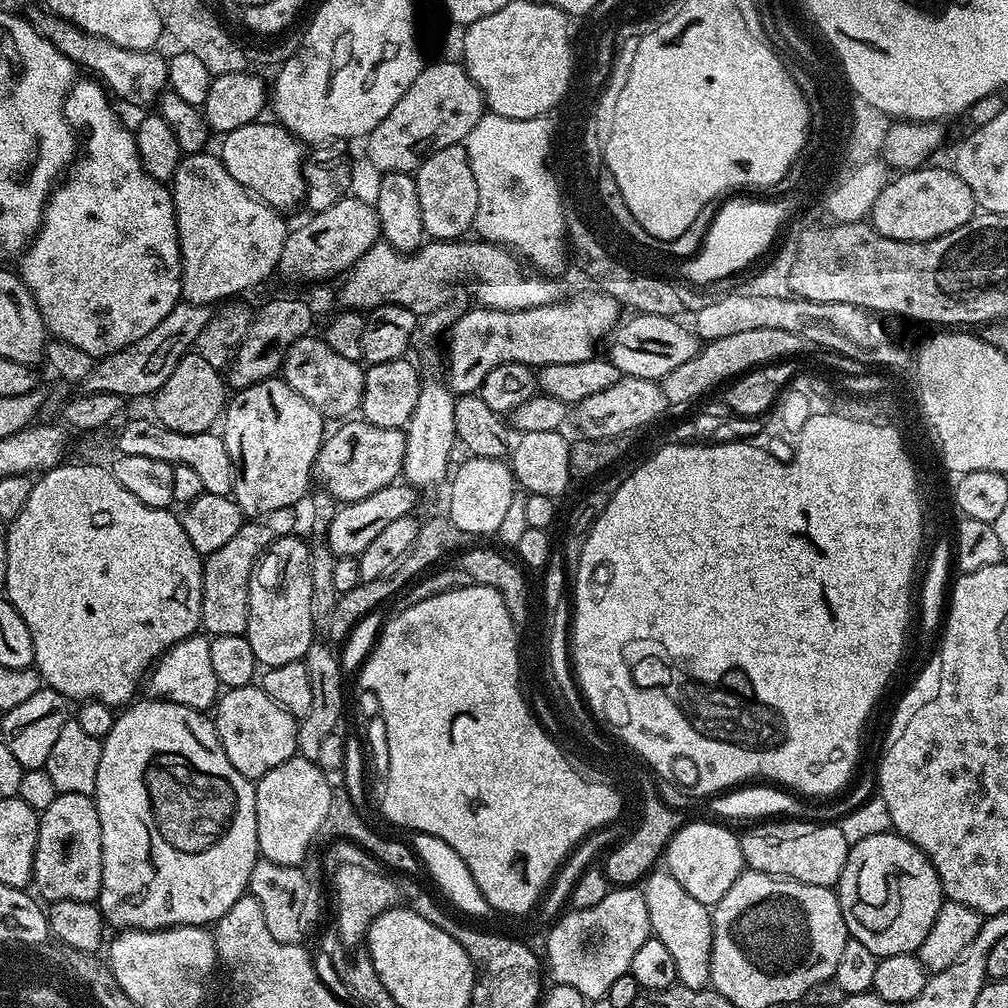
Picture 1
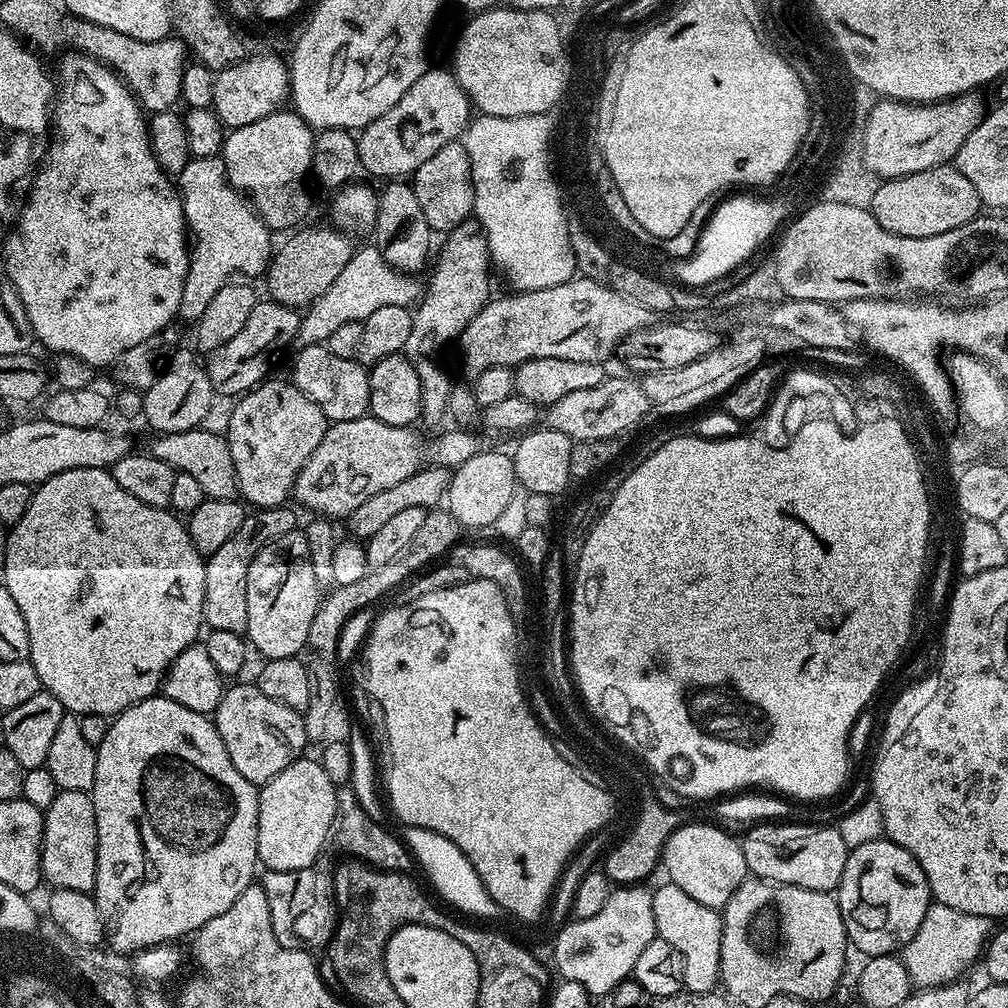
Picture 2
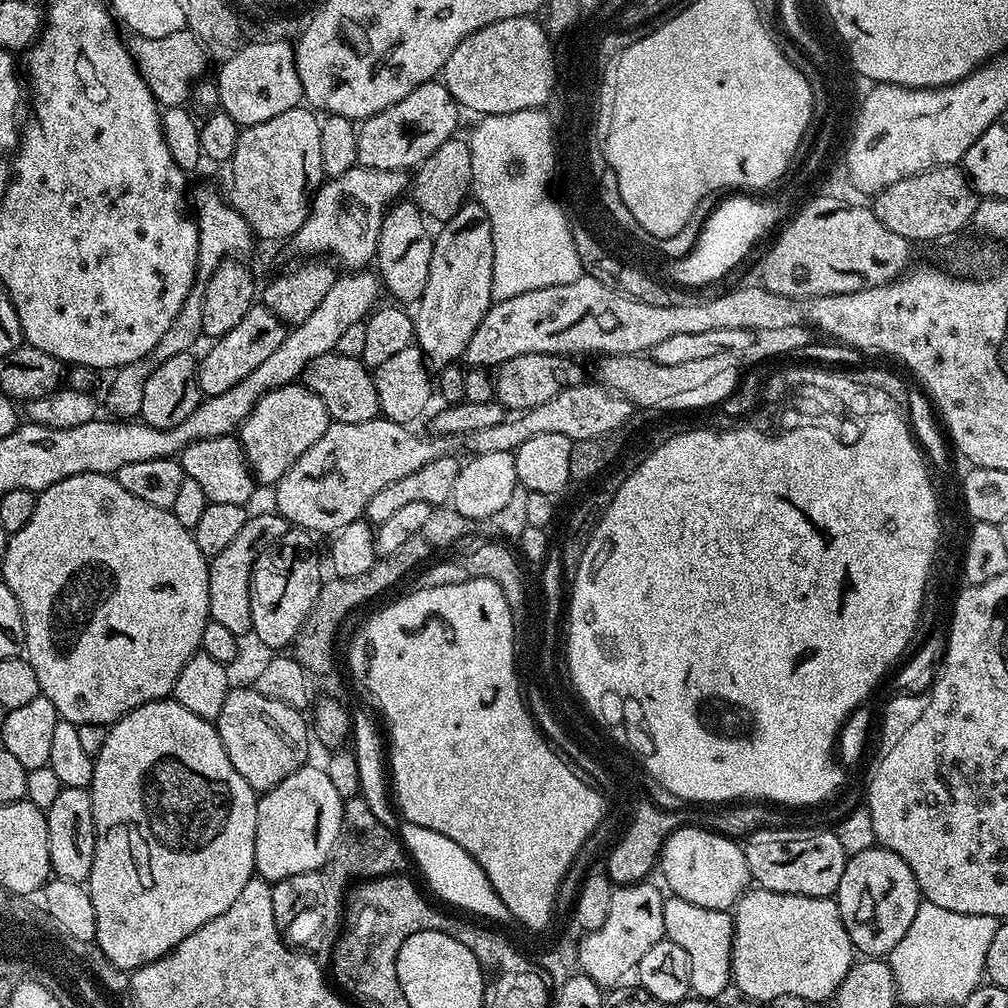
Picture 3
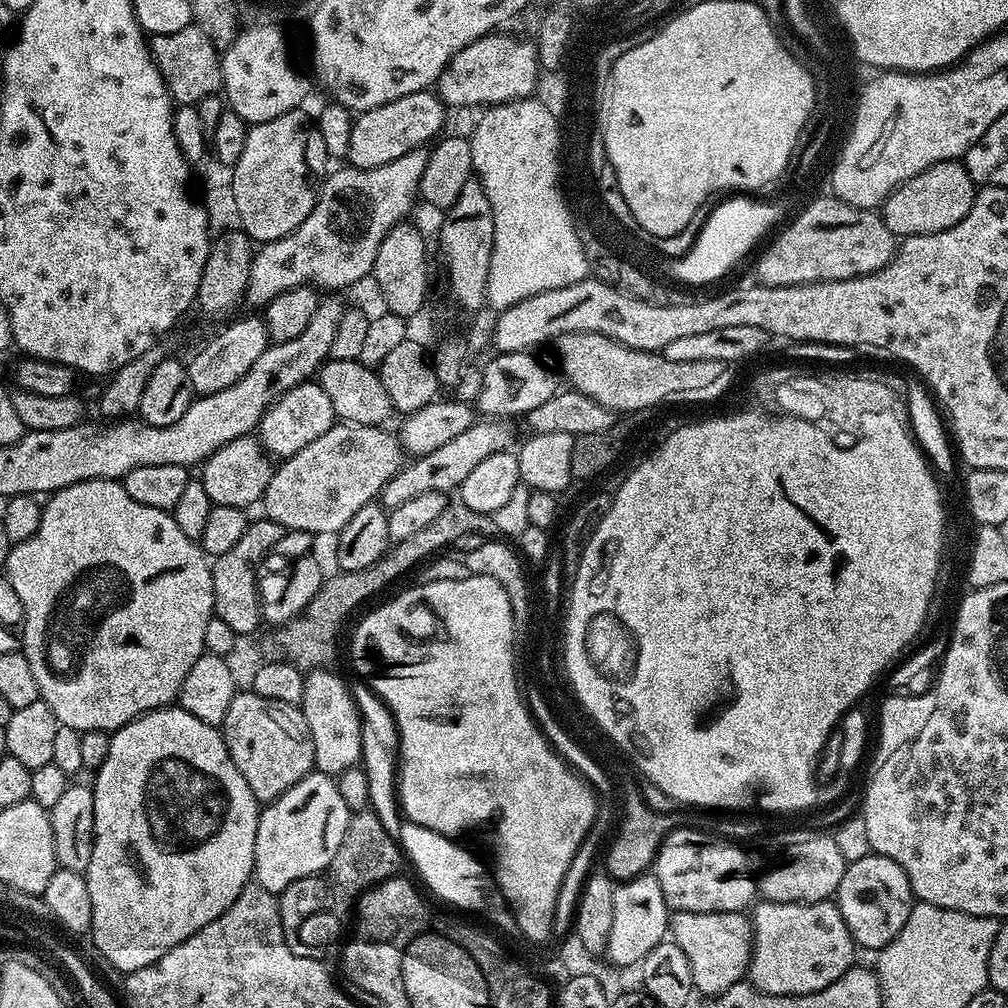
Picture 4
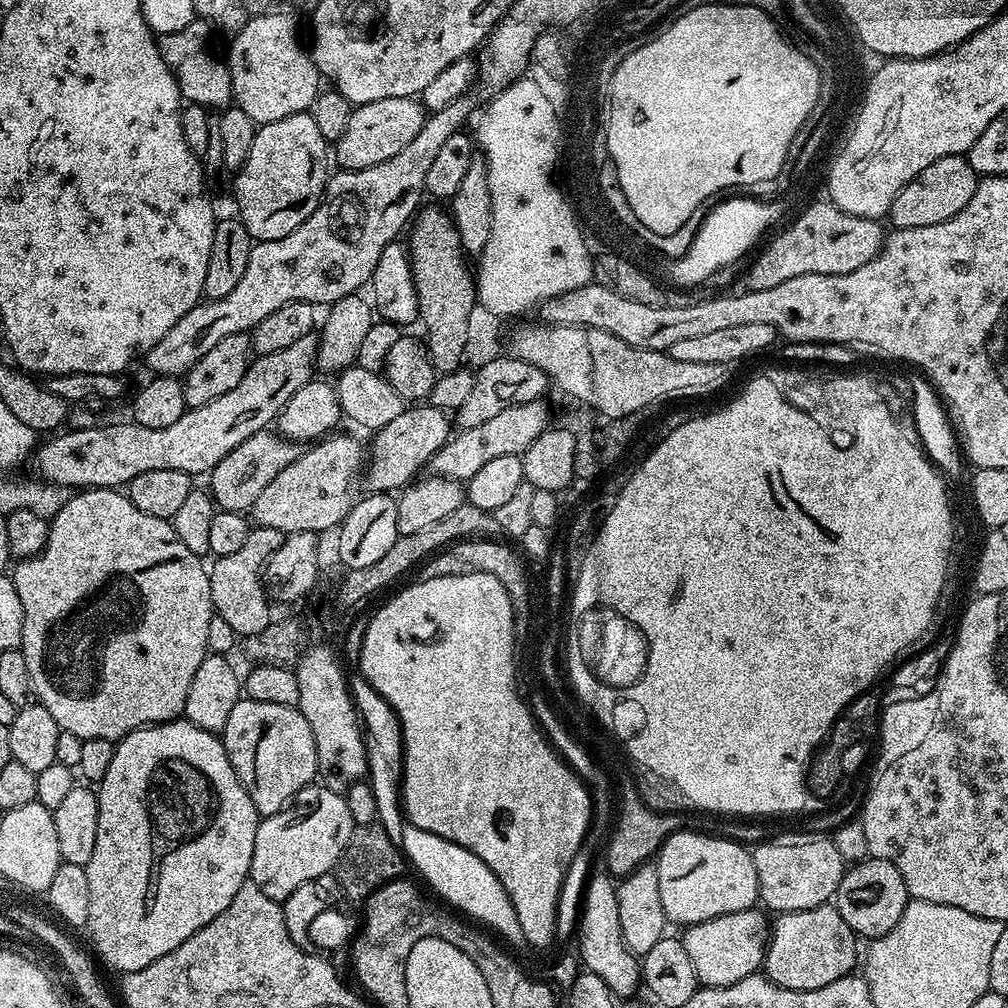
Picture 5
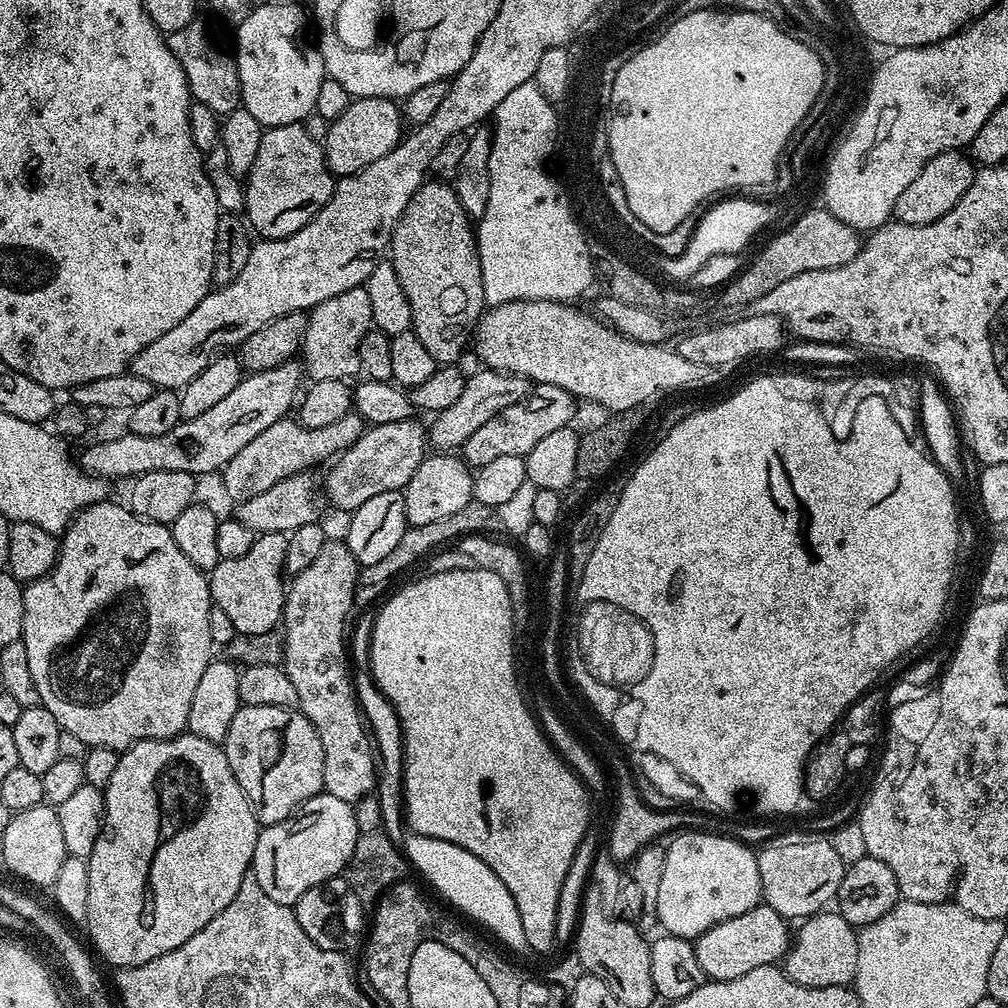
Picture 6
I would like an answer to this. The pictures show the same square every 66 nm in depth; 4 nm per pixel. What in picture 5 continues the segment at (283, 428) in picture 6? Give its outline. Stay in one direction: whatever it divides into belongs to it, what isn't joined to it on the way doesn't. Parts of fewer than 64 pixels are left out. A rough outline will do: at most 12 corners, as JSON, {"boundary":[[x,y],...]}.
{"boundary":[[276,430],[250,434],[210,473],[217,509],[247,513],[296,460]]}

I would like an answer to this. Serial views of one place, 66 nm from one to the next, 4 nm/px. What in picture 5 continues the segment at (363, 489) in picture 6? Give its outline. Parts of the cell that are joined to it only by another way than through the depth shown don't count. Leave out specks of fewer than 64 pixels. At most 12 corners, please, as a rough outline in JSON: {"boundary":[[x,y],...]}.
{"boundary":[[431,406],[405,407],[375,429],[362,476],[395,493],[453,435]]}

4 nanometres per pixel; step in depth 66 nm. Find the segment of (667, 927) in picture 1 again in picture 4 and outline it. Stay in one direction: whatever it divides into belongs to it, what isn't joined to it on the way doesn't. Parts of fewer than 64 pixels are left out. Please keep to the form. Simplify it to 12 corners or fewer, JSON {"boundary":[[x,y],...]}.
{"boundary":[[677,912],[670,939],[704,998],[752,961],[744,912]]}

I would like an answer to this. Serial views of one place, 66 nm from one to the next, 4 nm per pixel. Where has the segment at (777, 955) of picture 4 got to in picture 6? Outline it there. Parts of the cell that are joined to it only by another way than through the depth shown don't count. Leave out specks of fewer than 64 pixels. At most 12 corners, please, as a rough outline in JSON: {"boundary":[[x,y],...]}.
{"boundary":[[836,910],[795,929],[784,973],[811,988],[851,985],[858,932]]}

